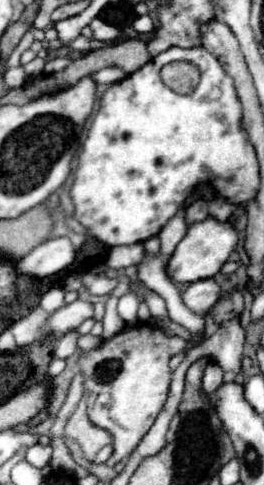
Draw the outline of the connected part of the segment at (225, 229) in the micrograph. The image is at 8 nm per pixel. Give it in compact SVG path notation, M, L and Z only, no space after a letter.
M207 216L203 222L195 222L189 226L185 238L177 244L173 256L167 264L167 274L173 282L183 282L183 284L211 278L227 262L229 254L237 248L237 242L239 242L239 234L237 234L233 222L221 222L213 216Z

